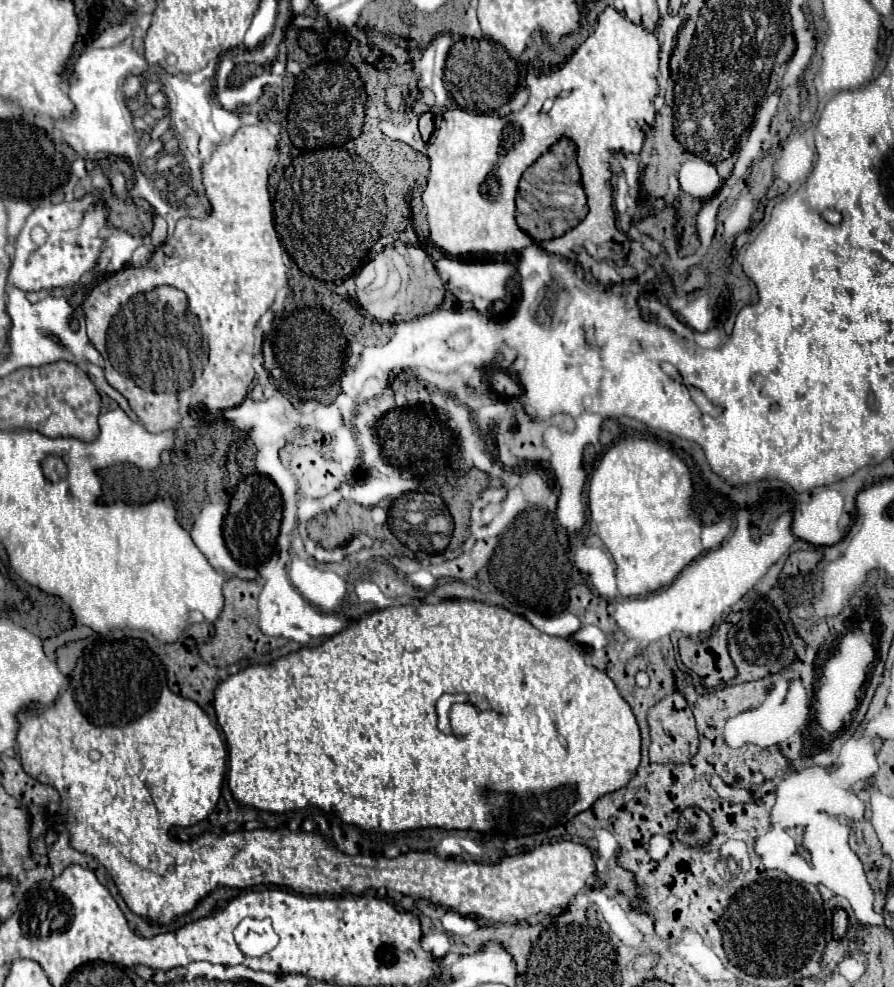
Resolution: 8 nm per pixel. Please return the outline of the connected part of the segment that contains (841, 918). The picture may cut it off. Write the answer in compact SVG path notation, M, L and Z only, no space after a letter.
M837 908L835 916L833 916L833 934L835 934L835 938L841 940L845 936L845 930L847 930L847 912L843 908Z

